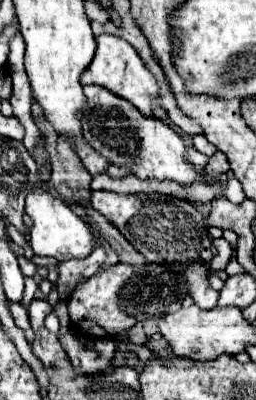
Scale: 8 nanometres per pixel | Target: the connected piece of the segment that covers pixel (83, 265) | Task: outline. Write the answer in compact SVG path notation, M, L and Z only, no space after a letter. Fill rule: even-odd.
M96 245L94 251L86 257L86 259L68 259L62 261L58 267L60 279L58 279L58 293L64 299L66 295L70 295L72 287L78 283L78 279L86 279L88 275L94 275L96 269L102 267L102 263L106 261L106 249L102 245Z

